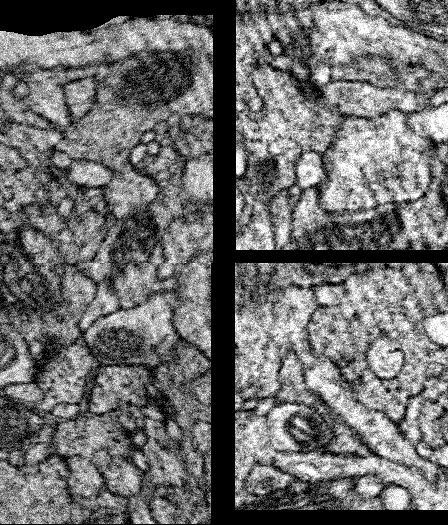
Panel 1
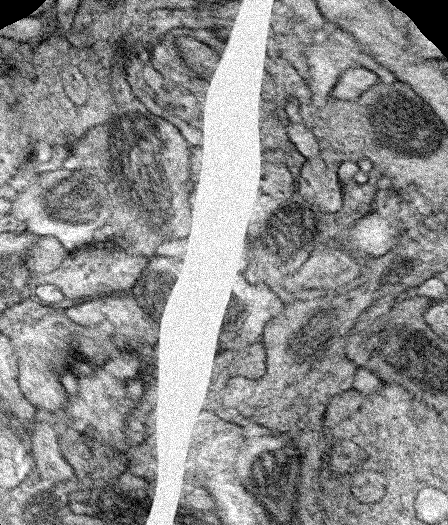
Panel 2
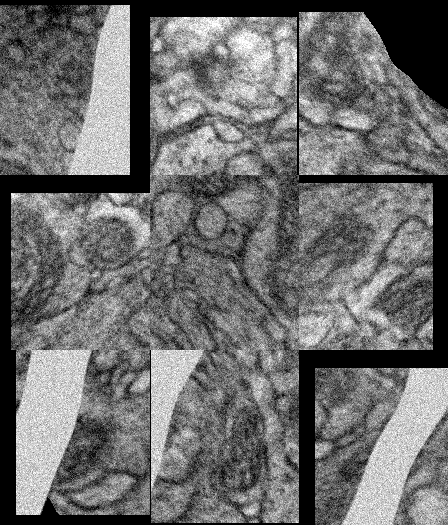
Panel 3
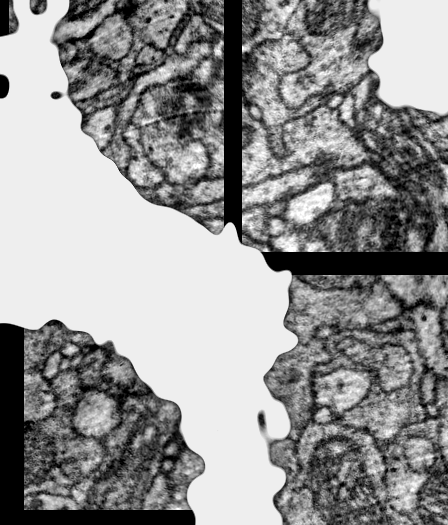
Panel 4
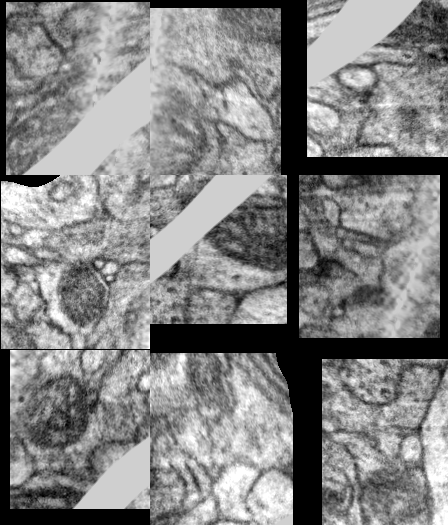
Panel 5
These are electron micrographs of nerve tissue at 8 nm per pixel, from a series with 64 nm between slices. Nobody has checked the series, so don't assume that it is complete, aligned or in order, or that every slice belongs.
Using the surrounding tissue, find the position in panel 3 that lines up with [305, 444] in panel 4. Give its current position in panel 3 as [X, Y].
[16, 332]

